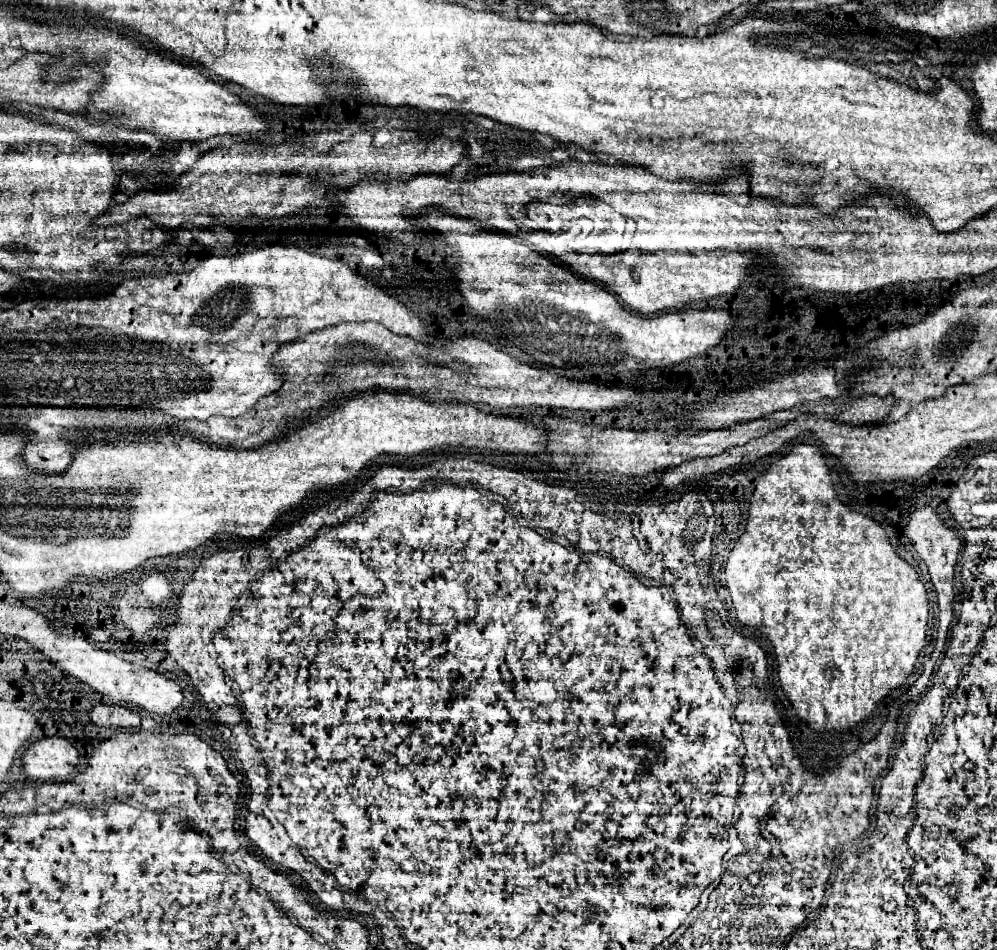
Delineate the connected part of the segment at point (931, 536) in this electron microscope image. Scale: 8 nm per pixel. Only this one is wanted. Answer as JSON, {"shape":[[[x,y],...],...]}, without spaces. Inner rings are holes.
{"shape":[[[917,508],[910,517],[908,526],[906,526],[906,536],[912,540],[912,544],[916,546],[918,556],[926,562],[930,578],[934,582],[934,588],[938,592],[938,602],[942,602],[942,606],[938,606],[941,617],[939,622],[951,622],[953,616],[954,574],[956,574],[956,564],[958,564],[958,554],[962,550],[962,538],[960,532],[956,528],[948,528],[946,522],[940,518],[939,514],[933,508]],[[952,554],[956,554],[956,558],[952,558]]]}

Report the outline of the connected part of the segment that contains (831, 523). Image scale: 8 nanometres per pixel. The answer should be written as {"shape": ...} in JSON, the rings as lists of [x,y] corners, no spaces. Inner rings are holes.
{"shape":[[[798,444],[794,446],[792,452],[788,452],[784,458],[774,462],[770,468],[760,468],[760,472],[752,500],[750,500],[750,510],[748,510],[748,521],[744,534],[736,540],[736,548],[732,550],[732,556],[728,558],[724,574],[730,576],[730,592],[734,600],[734,608],[738,614],[738,620],[758,628],[774,646],[776,650],[776,660],[778,660],[778,676],[782,690],[786,692],[788,700],[792,702],[796,714],[808,722],[816,732],[828,732],[828,730],[846,730],[854,726],[858,720],[866,720],[876,704],[894,688],[902,686],[906,676],[912,672],[916,658],[926,644],[926,624],[928,624],[928,600],[924,592],[924,584],[920,582],[920,576],[916,570],[896,554],[894,546],[888,542],[886,530],[872,520],[866,514],[850,510],[844,502],[838,500],[832,480],[830,480],[830,470],[824,462],[824,456],[816,446],[810,444]]]}

